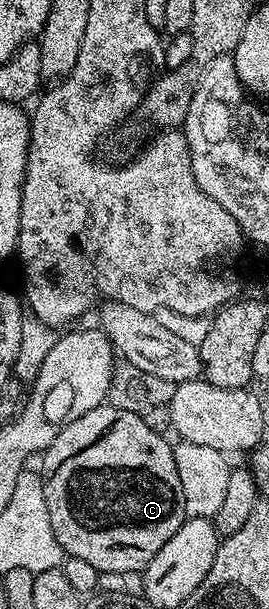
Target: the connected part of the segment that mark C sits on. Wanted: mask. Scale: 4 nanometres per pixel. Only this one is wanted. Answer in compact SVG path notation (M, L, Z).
M103 405L84 413L84 417L76 417L76 421L68 424L61 433L52 441L52 445L47 447L41 456L42 467L40 474L44 485L44 501L48 505L48 521L52 521L52 533L56 533L56 541L60 541L63 552L74 559L79 559L82 563L87 563L90 567L95 567L95 572L107 571L108 573L120 573L129 576L130 571L141 573L146 566L164 549L164 544L168 542L168 537L180 529L180 525L186 522L186 506L184 505L184 493L180 489L180 473L176 473L176 461L174 460L174 448L171 440L166 435L152 433L148 425L144 425L141 415L128 413L128 409L116 409L109 405Z

